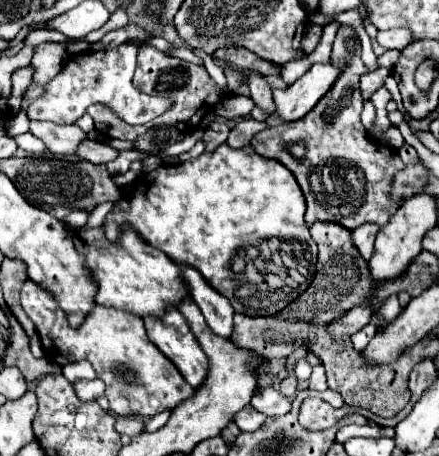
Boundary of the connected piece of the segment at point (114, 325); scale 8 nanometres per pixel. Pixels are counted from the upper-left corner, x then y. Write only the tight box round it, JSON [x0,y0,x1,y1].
[22,281,194,417]

